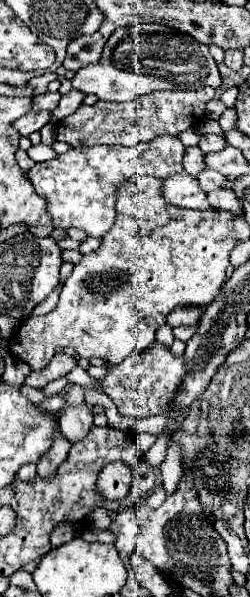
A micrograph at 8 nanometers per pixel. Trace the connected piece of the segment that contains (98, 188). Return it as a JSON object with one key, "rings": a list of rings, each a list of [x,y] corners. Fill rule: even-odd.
{"rings":[[[158,136],[150,142],[132,148],[120,146],[92,146],[70,148],[54,160],[40,162],[30,168],[30,182],[34,190],[46,200],[46,212],[54,228],[80,228],[90,236],[104,236],[114,220],[114,188],[132,176],[156,176],[164,180],[168,174],[182,172],[184,144],[176,136]]]}

